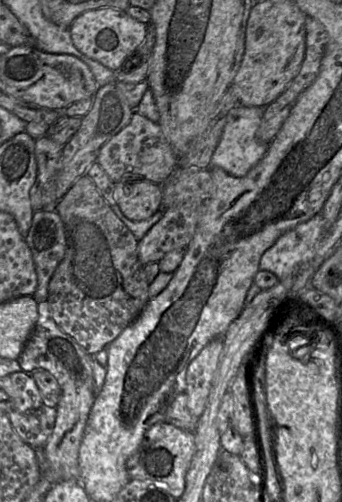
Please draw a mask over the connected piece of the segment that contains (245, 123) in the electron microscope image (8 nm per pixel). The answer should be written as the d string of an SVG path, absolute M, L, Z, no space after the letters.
M241 105L230 111L219 143L212 155L211 165L213 167L220 167L234 177L243 177L264 157L269 145L258 138L263 111L264 108L261 106Z

